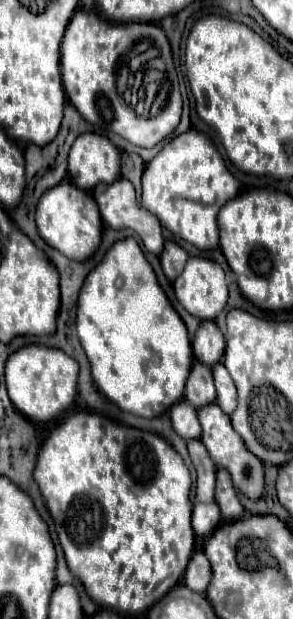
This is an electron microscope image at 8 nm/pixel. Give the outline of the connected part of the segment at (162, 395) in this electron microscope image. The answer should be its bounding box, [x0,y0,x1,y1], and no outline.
[76,237,192,419]

